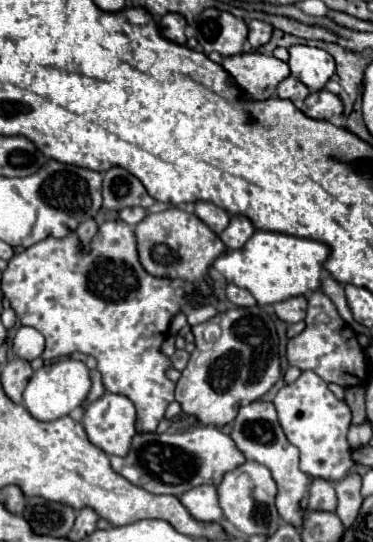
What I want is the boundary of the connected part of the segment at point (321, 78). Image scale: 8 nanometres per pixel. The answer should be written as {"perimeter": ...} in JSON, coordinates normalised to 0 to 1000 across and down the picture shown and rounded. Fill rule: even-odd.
{"perimeter":[[[783,83],[772,98],[772,120],[783,138],[836,168],[869,164],[874,149],[890,142],[901,127],[890,101],[879,101],[869,90],[826,83]]]}

